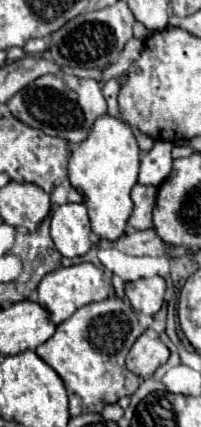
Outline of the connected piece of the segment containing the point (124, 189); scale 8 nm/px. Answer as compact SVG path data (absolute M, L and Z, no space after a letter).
M108 113L98 117L98 121L94 121L90 127L88 137L72 149L68 161L68 179L72 187L84 197L92 231L98 237L116 241L124 235L128 217L132 213L130 189L138 183L138 163L140 149L130 125Z

